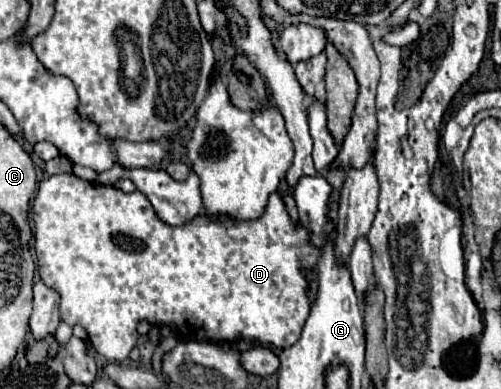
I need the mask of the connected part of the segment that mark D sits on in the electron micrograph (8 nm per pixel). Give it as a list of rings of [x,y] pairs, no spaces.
[[[59,174],[59,176],[47,176],[37,190],[35,202],[33,202],[33,224],[35,224],[35,250],[37,250],[37,268],[41,274],[41,280],[45,286],[53,288],[61,296],[61,320],[67,322],[69,326],[81,324],[89,340],[93,340],[95,352],[105,356],[111,362],[121,362],[129,358],[129,352],[137,346],[139,334],[137,334],[137,324],[139,320],[147,320],[155,326],[173,326],[175,334],[179,340],[199,340],[199,342],[233,342],[235,338],[245,338],[263,346],[277,346],[277,348],[289,348],[299,340],[299,334],[303,330],[303,324],[309,316],[309,300],[305,296],[307,282],[301,274],[301,268],[315,268],[319,262],[319,250],[309,244],[307,240],[307,230],[301,224],[291,224],[287,208],[281,200],[281,196],[275,192],[269,196],[267,210],[261,218],[257,220],[247,220],[247,222],[231,222],[225,216],[197,216],[185,226],[167,226],[163,224],[147,196],[143,196],[139,190],[125,194],[123,190],[115,186],[103,186],[97,182],[87,182],[75,174]]]

